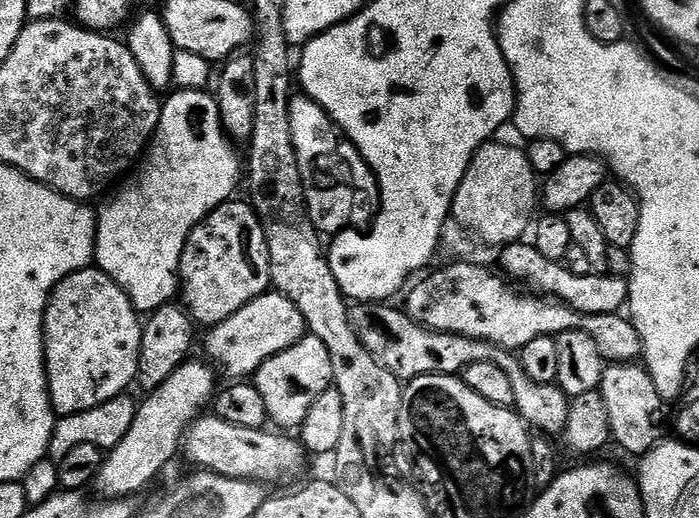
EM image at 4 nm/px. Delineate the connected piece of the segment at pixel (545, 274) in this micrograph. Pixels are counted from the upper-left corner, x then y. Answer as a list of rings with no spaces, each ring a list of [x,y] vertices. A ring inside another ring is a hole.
[[[517,242],[507,245],[500,256],[503,275],[519,282],[525,289],[554,300],[569,304],[576,312],[584,316],[590,314],[619,313],[628,303],[628,281],[623,276],[583,276],[574,274],[564,264],[550,262],[550,258],[538,254],[535,243]],[[521,280],[521,281],[520,281]],[[524,284],[525,285],[524,285]],[[528,287],[528,288],[526,288]]]

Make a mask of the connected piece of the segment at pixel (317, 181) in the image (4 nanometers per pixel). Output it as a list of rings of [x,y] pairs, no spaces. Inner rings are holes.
[[[303,94],[293,95],[290,102],[290,134],[298,154],[298,170],[302,170],[304,197],[314,226],[322,234],[343,232],[353,225],[364,226],[380,211],[380,188],[368,163],[336,123]],[[365,223],[365,224],[364,224]]]

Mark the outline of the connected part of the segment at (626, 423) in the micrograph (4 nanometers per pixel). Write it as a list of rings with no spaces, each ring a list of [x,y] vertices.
[[[636,362],[605,367],[604,377],[598,390],[602,394],[602,402],[606,402],[606,414],[610,414],[613,441],[617,445],[620,443],[633,458],[646,455],[651,448],[656,447],[661,440],[665,439],[666,402],[658,394],[658,386],[654,386],[647,367]]]

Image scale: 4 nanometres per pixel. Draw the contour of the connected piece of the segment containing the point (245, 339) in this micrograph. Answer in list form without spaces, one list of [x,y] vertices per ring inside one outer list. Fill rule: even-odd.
[[[269,290],[263,296],[254,298],[254,302],[242,306],[238,314],[230,314],[226,322],[216,325],[207,335],[207,359],[221,373],[224,371],[229,381],[240,382],[256,373],[262,362],[299,342],[306,335],[306,325],[298,306],[294,306],[290,298]]]

